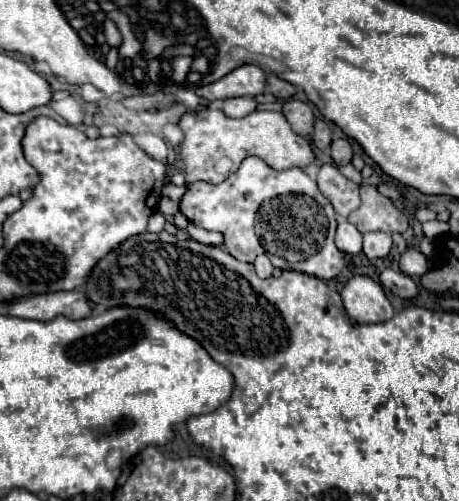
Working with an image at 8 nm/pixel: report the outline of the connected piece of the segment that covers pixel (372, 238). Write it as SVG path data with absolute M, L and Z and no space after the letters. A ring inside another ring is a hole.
M366 232L364 234L364 254L374 258L384 258L390 254L392 248L392 236L386 232Z

